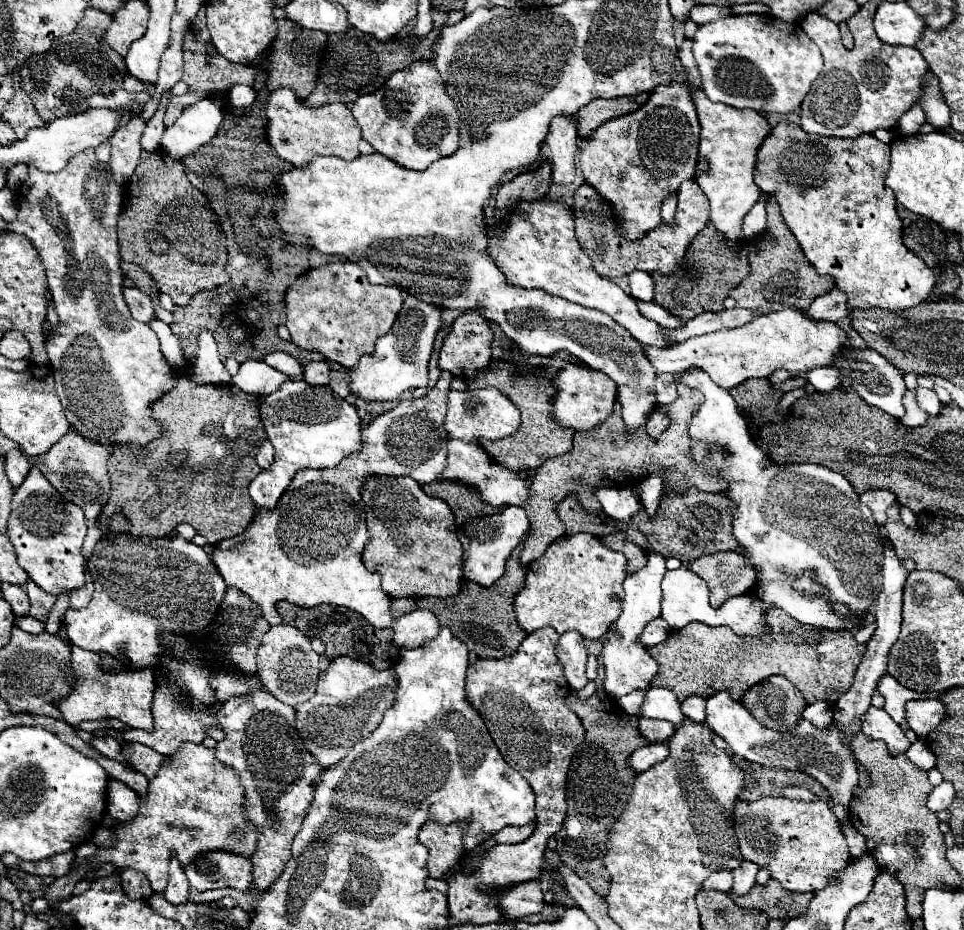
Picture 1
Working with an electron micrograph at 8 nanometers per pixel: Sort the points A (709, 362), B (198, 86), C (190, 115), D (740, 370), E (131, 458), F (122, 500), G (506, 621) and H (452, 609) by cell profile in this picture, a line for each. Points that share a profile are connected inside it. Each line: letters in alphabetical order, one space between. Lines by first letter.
A D
B
C
E F
G H

